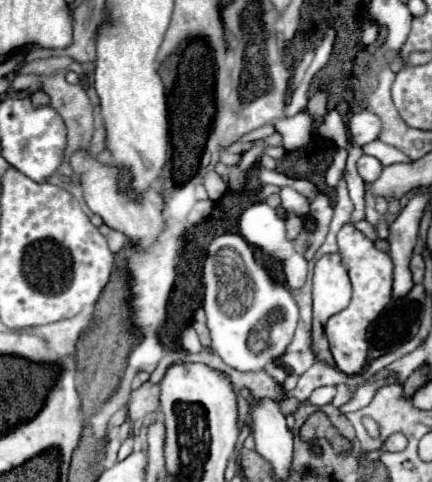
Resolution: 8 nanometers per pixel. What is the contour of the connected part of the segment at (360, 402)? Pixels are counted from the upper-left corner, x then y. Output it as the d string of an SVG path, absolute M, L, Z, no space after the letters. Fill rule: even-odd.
M390 372L386 378L372 380L372 382L366 382L366 384L362 384L362 386L358 386L358 390L356 390L356 394L354 394L354 400L348 402L348 404L344 404L344 406L340 406L340 412L348 414L348 412L354 412L354 410L360 410L360 408L368 406L370 400L374 398L374 394L378 392L378 388L382 388L382 386L394 382L394 380L396 380L396 374Z

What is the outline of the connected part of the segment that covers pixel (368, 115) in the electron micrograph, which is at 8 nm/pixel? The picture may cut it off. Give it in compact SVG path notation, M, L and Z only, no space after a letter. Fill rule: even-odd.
M368 110L354 114L354 116L350 118L350 124L348 124L352 142L354 142L356 146L364 146L364 144L376 140L378 134L380 134L380 126L382 126L382 124L380 124L378 116L372 114L372 112L368 112Z

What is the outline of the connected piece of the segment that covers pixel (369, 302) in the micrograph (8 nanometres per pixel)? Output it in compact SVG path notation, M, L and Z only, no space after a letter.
M346 224L338 232L338 248L342 256L342 264L348 268L350 282L352 282L352 300L350 304L328 318L324 324L324 332L330 342L332 356L336 360L336 366L344 374L354 374L354 370L362 370L362 366L368 362L368 328L370 324L380 316L380 312L390 304L392 300L392 260L386 252L378 250L372 240L368 240L360 230L356 230L352 224Z

